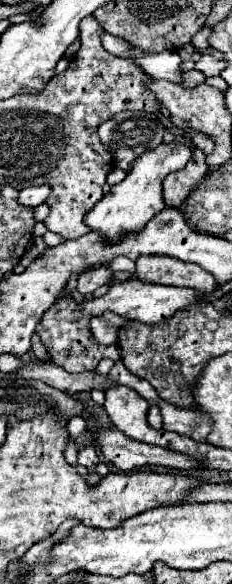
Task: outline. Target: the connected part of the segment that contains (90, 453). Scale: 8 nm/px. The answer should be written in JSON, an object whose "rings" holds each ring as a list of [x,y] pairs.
{"rings":[[[93,446],[81,448],[79,450],[79,464],[87,466],[89,468],[89,474],[93,476],[93,468],[99,464],[99,452],[97,452],[97,448],[93,448]]]}

